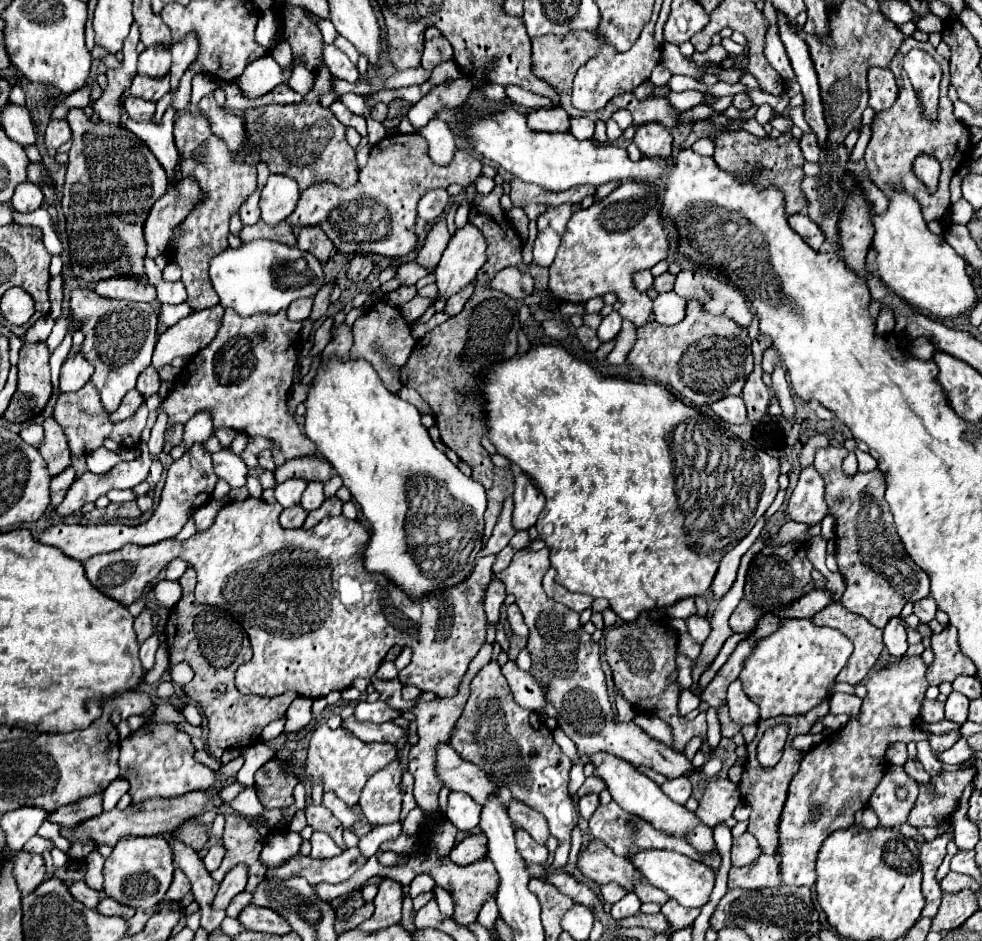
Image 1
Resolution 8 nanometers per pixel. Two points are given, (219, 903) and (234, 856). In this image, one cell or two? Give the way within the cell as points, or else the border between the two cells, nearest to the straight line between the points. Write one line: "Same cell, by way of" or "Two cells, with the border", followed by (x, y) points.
Two cells, with the border (219, 883), (222, 883), (222, 880), (228, 872), (232, 871), (232, 868), (235, 868), (238, 864), (243, 864), (247, 867), (245, 891)

